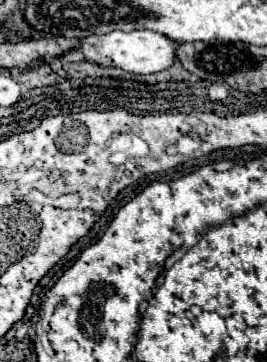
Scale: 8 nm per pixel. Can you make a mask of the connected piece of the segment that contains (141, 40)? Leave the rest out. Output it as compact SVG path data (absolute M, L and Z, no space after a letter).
M133 30L133 32L109 32L109 34L101 34L101 36L87 36L81 40L81 44L77 48L73 48L75 52L83 54L85 62L97 64L97 66L117 66L125 72L131 74L153 74L153 72L161 72L165 68L169 68L175 62L175 48L177 42L167 40L167 36L159 34L159 32L151 32L151 30Z

